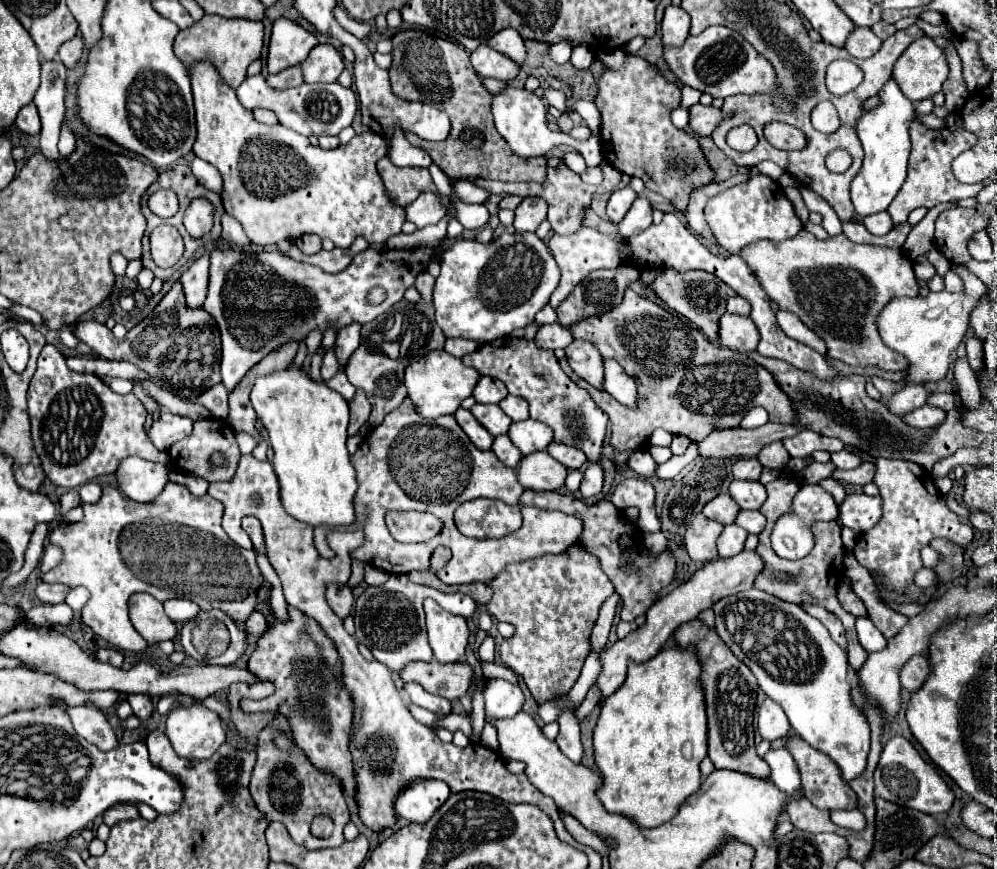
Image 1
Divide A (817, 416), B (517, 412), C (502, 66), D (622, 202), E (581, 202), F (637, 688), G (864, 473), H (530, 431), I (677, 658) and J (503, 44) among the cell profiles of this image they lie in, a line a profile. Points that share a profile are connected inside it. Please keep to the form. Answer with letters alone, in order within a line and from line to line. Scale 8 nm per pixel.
A
B
C
D
E
F I
G
H
J

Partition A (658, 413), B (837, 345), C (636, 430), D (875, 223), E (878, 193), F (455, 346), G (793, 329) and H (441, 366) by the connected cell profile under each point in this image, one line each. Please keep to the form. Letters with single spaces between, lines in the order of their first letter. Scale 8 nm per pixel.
A C
B
D
E
F
G
H

